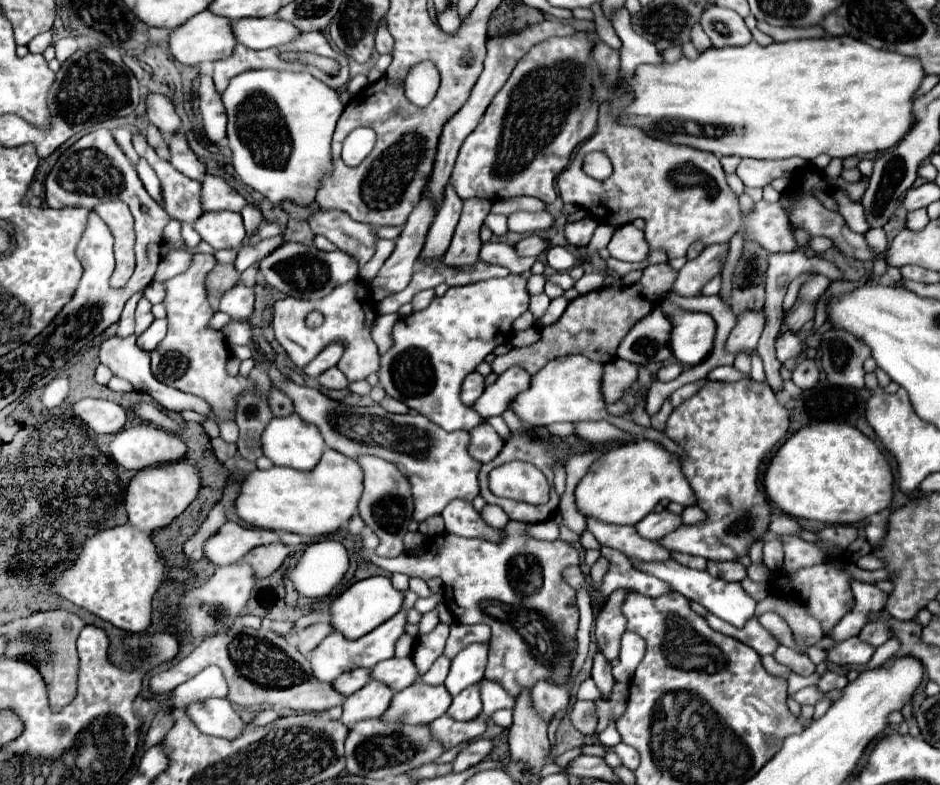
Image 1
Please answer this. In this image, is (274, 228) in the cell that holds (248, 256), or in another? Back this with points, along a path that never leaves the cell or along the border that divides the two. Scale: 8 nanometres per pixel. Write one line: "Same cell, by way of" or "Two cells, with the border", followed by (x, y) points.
Two cells, with the border (248, 243), (254, 246), (260, 243), (260, 241), (263, 241), (264, 239), (269, 239), (272, 237), (277, 237), (278, 235), (282, 235)

